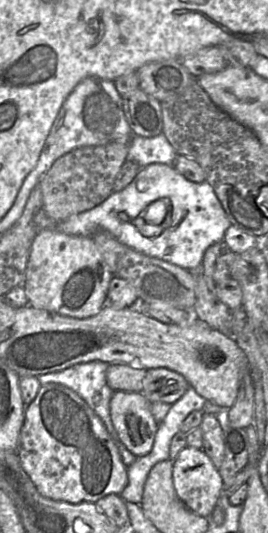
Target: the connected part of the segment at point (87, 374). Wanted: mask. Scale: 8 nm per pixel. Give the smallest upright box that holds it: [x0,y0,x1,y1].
[37,361,117,440]

